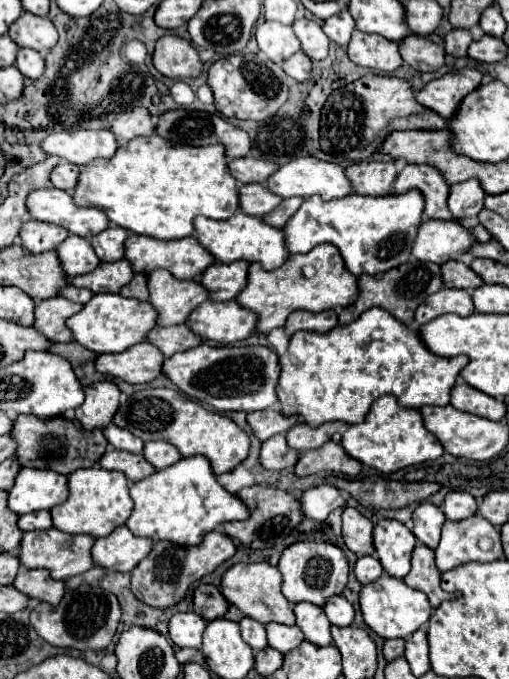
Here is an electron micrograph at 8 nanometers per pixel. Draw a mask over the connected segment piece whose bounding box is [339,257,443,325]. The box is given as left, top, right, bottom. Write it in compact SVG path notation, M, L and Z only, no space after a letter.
M409 259L407 263L403 263L401 267L395 267L393 271L385 271L381 275L361 275L359 277L359 299L357 305L349 305L341 311L341 325L355 321L363 311L371 309L371 307L381 307L385 311L389 311L395 319L399 319L405 325L413 323L413 315L415 309L421 301L425 301L429 295L437 293L443 287L443 279L441 279L441 267L437 263L421 263L417 259Z

